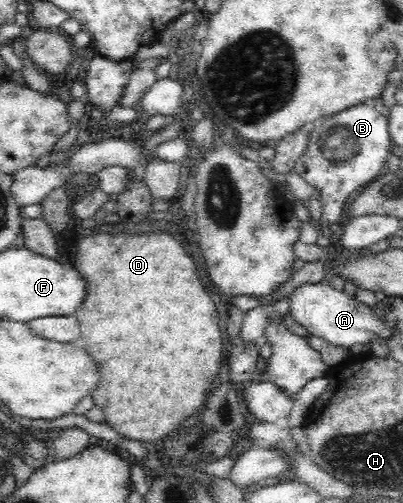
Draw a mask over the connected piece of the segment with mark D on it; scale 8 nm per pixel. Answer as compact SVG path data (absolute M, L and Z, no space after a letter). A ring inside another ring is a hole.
M151 232L141 235L97 233L80 239L76 248L75 265L79 274L85 278L87 290L82 307L76 315L81 329L80 337L73 340L72 344L76 348L85 349L88 355L99 365L101 379L92 391L94 405L101 407L105 414L104 421L119 435L129 440L141 441L148 447L156 449L166 437L169 437L186 421L187 417L191 417L199 411L199 407L205 401L205 391L209 389L209 385L219 374L223 360L222 348L225 347L225 344L221 342L223 337L221 337L215 303L201 284L201 280L196 277L196 264L191 256L185 253L181 244L167 232Z

